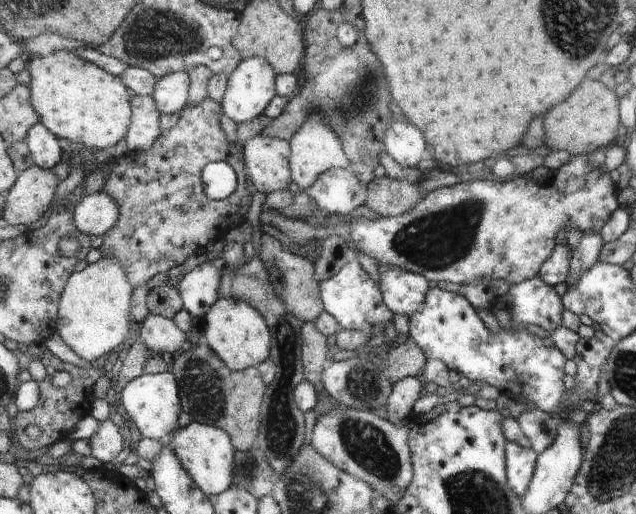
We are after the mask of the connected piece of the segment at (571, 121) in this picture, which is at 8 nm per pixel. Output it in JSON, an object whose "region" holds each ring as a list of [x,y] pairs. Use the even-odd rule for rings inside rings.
{"region":[[[587,78],[544,116],[545,146],[544,153],[567,151],[571,156],[589,154],[599,147],[609,146],[617,137],[619,129],[619,103],[615,91],[611,91],[599,80]],[[581,147],[581,153],[579,153]]]}

